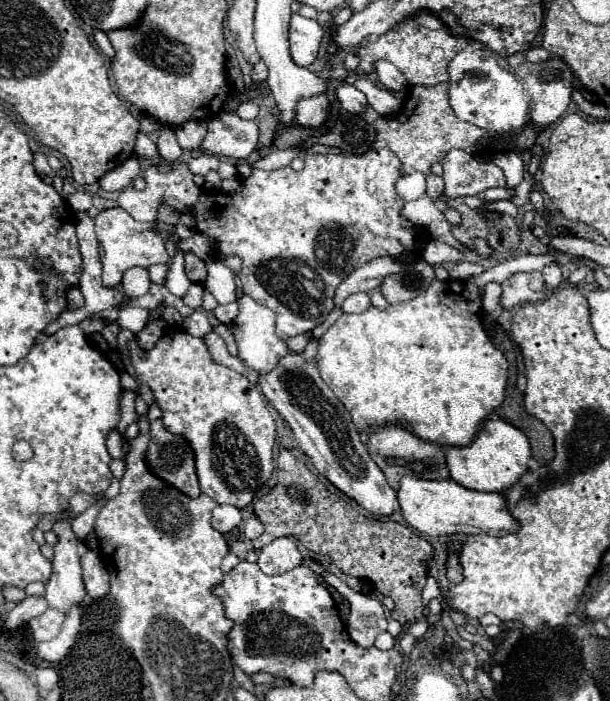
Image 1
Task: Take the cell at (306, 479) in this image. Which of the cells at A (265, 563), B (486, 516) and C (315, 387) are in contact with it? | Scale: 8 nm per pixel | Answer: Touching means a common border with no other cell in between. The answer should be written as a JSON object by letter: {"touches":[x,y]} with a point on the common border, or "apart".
{"A":{"touches":[290,537]},"B":{"touches":[410,526]},"C":{"touches":[383,517]}}

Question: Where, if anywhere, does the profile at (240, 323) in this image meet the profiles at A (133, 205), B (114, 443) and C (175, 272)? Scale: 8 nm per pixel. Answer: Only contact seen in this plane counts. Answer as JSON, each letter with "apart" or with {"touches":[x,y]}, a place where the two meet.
{"A":{"touches":[272,310]},"B":"apart","C":"apart"}

